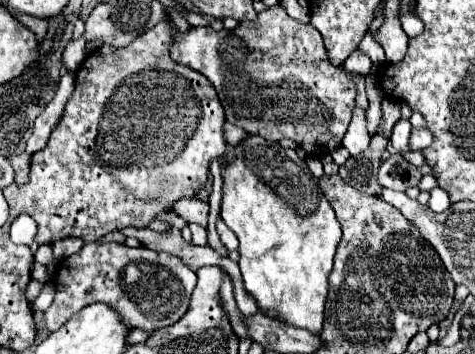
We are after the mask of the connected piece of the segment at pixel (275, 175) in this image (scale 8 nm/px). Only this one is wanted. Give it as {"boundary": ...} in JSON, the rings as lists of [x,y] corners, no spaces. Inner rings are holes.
{"boundary":[[[249,137],[235,147],[235,163],[223,169],[223,199],[221,219],[239,239],[239,269],[245,291],[257,301],[259,311],[275,313],[275,319],[291,327],[307,329],[313,335],[321,333],[325,301],[329,293],[329,273],[333,255],[341,239],[341,227],[325,199],[319,179],[315,179],[295,149],[285,149],[281,143],[269,143],[261,137]]]}

